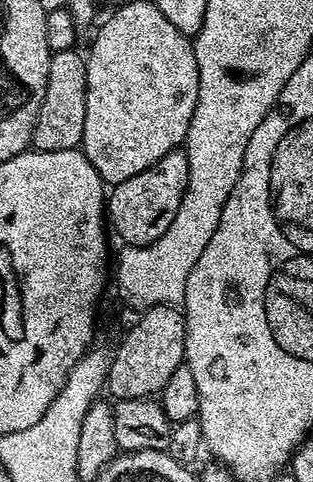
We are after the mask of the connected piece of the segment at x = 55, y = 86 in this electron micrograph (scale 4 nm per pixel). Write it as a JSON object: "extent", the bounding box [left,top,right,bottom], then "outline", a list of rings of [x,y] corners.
{"extent":[30,50,88,151],"outline":[[[55,50],[48,65],[48,85],[40,101],[40,113],[30,142],[35,151],[73,151],[81,148],[84,113],[88,113],[88,73],[83,52]]]}

